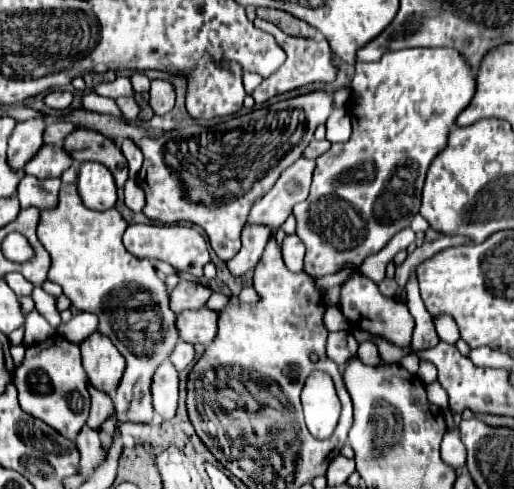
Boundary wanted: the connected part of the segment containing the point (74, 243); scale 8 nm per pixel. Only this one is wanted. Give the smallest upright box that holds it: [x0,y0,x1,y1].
[38,183,178,423]

